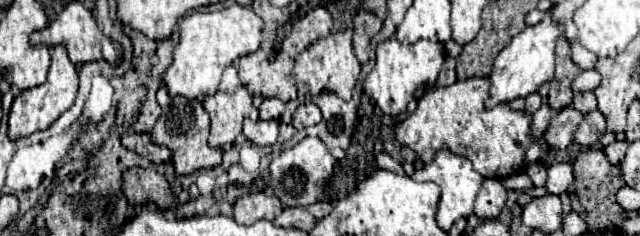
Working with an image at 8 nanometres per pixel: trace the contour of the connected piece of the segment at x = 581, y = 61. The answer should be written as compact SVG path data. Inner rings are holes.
M577 41L571 43L571 51L573 51L573 61L581 67L581 69L593 69L597 63L597 55L587 51L585 47L581 47Z

